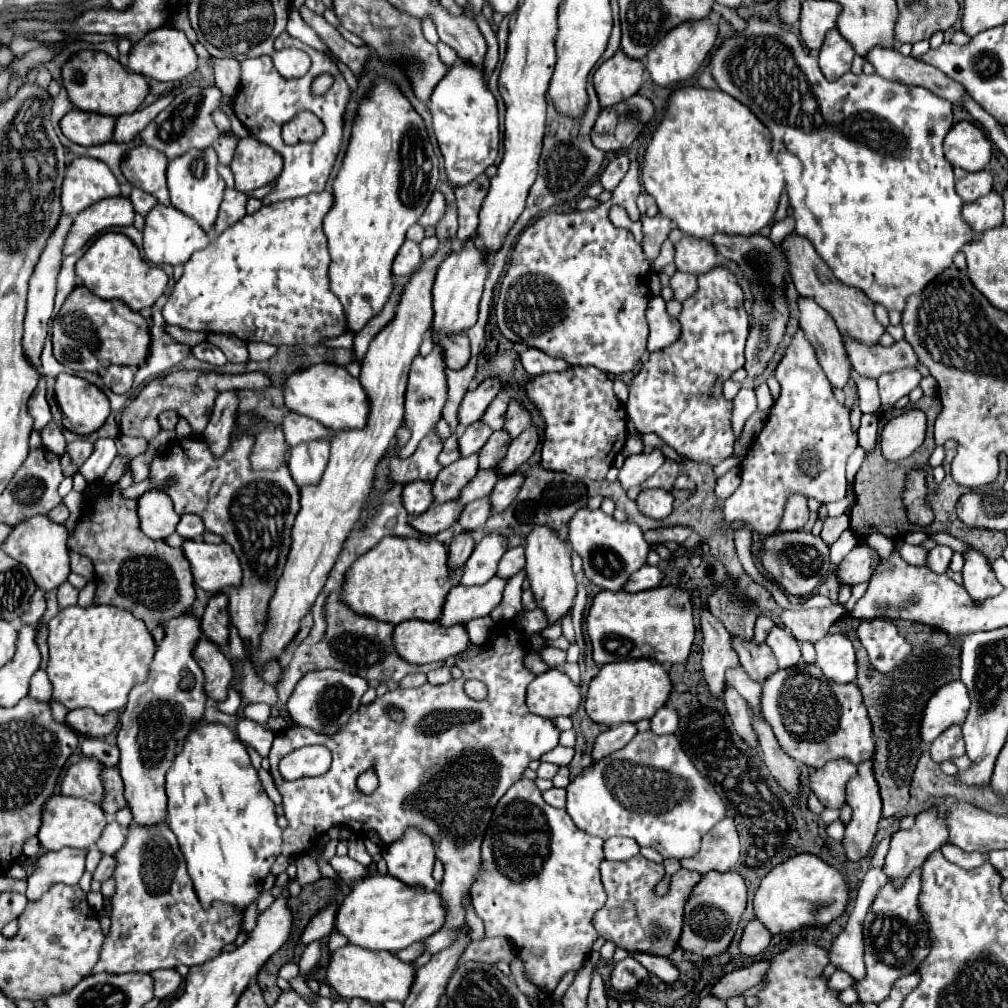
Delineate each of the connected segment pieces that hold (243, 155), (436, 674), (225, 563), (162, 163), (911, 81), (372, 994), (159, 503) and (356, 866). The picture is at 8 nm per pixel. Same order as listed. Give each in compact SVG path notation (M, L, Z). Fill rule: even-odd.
M243 138L237 144L231 172L235 178L235 188L239 192L253 192L267 182L275 180L283 170L283 158L271 148L255 138Z
M443 666L443 668L439 668L439 670L429 672L429 674L427 674L427 678L429 678L429 682L431 682L431 684L445 684L445 682L449 682L449 680L451 680L449 666Z
M185 540L181 550L191 564L199 588L217 594L241 584L241 564L227 542L209 544L203 540Z
M141 144L125 156L121 170L133 186L149 192L161 204L169 206L169 192L167 192L167 184L165 184L167 162L169 160L159 150L153 150L149 146Z
M877 48L873 50L873 54L869 54L867 60L875 66L875 72L879 76L893 80L893 82L907 84L907 86L927 88L929 92L933 92L935 96L943 100L949 100L951 104L959 104L963 96L967 94L963 84L959 84L957 80L949 78L947 74L943 74L941 70L929 64L917 62L911 56L903 56L897 50Z
M353 944L341 946L333 952L325 980L331 988L337 990L341 998L363 998L363 1000L375 1000L375 1002L387 1002L397 1000L403 1002L409 996L409 986L413 982L415 968L407 962L399 962L395 954L391 952L373 952L373 950L361 950Z
M149 490L137 498L137 514L141 532L155 540L163 540L167 534L173 534L179 522L171 498L155 490Z
M333 856L329 862L331 862L333 870L337 872L337 876L343 878L349 886L353 886L355 882L367 878L367 868L363 864L359 864L359 862L355 862L355 860L351 860L349 856L345 856L345 858Z

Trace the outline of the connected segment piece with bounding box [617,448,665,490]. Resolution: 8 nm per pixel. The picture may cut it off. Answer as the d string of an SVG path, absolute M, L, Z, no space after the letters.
M655 448L653 452L643 452L637 456L629 456L623 464L623 470L619 470L619 484L623 490L629 490L633 486L643 484L661 464L665 462L665 456L659 448Z

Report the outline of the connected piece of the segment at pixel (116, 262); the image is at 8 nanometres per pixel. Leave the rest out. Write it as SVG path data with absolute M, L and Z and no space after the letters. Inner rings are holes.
M107 232L89 246L85 256L77 262L77 276L99 298L121 298L135 312L145 306L153 306L169 282L169 276L161 268L143 262L137 246L119 232Z

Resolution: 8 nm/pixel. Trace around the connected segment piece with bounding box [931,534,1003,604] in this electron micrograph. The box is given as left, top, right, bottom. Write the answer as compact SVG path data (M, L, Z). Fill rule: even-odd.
M931 534L931 538L935 538L939 544L953 548L955 552L959 552L965 558L963 586L975 604L983 602L991 596L997 596L1003 590L1003 586L995 578L991 564L983 552L969 548L965 542L961 542L959 538L953 538L949 534Z

